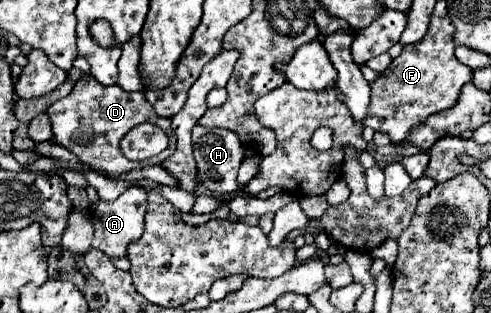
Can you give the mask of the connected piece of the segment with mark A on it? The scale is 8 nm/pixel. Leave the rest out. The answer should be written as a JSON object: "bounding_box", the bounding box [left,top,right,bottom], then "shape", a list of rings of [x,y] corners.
{"bounding_box":[90,186,148,258],"shape":[[[130,186],[120,198],[116,198],[110,204],[100,200],[100,204],[92,206],[92,210],[90,210],[92,224],[94,224],[92,248],[102,250],[110,258],[124,258],[128,244],[142,238],[146,210],[148,210],[148,194],[144,188],[138,188],[138,186]]]}

